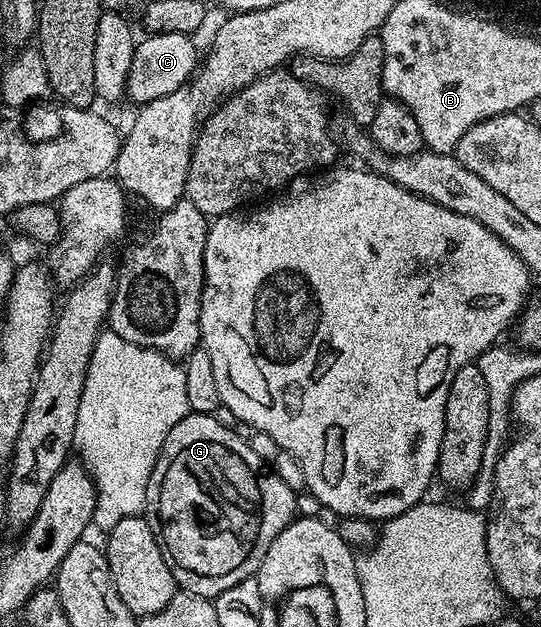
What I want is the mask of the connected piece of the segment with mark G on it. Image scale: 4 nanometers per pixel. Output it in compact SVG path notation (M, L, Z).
M189 414L182 417L178 426L174 426L174 430L166 434L166 442L160 447L160 453L156 459L156 465L152 467L146 490L146 519L153 534L156 535L160 549L164 552L166 566L170 566L170 574L183 591L205 598L215 598L218 594L222 594L222 590L230 590L230 586L238 586L238 582L242 582L247 576L256 576L260 571L261 562L266 558L266 550L270 550L274 538L278 538L278 534L282 534L284 527L292 523L297 515L297 493L292 492L291 486L282 477L275 476L260 461L259 454L238 433L231 432L222 421L216 419L215 415Z

